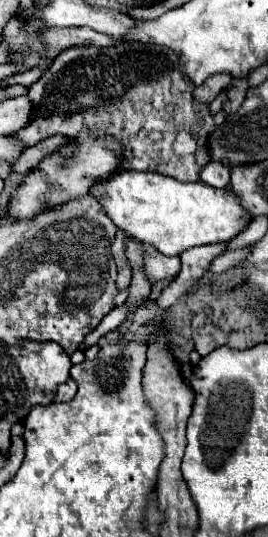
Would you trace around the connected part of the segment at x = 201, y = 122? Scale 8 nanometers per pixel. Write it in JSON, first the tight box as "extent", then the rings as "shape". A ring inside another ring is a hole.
{"extent":[16,42,218,182],"shape":[[[120,42],[120,46],[112,46],[108,50],[96,48],[96,46],[72,48],[60,54],[54,60],[54,64],[40,76],[40,80],[30,86],[28,98],[34,102],[32,122],[24,130],[20,130],[16,138],[26,146],[34,146],[40,140],[46,140],[56,134],[78,138],[82,130],[90,130],[90,136],[94,138],[114,136],[116,140],[120,140],[120,144],[126,144],[124,158],[120,162],[122,168],[158,172],[164,176],[178,178],[182,182],[198,182],[200,170],[210,162],[208,136],[218,124],[214,116],[208,112],[208,104],[194,102],[192,92],[194,92],[194,84],[180,74],[178,56],[164,46]],[[180,132],[188,132],[196,140],[198,148],[194,154],[172,156],[172,148]]]}

